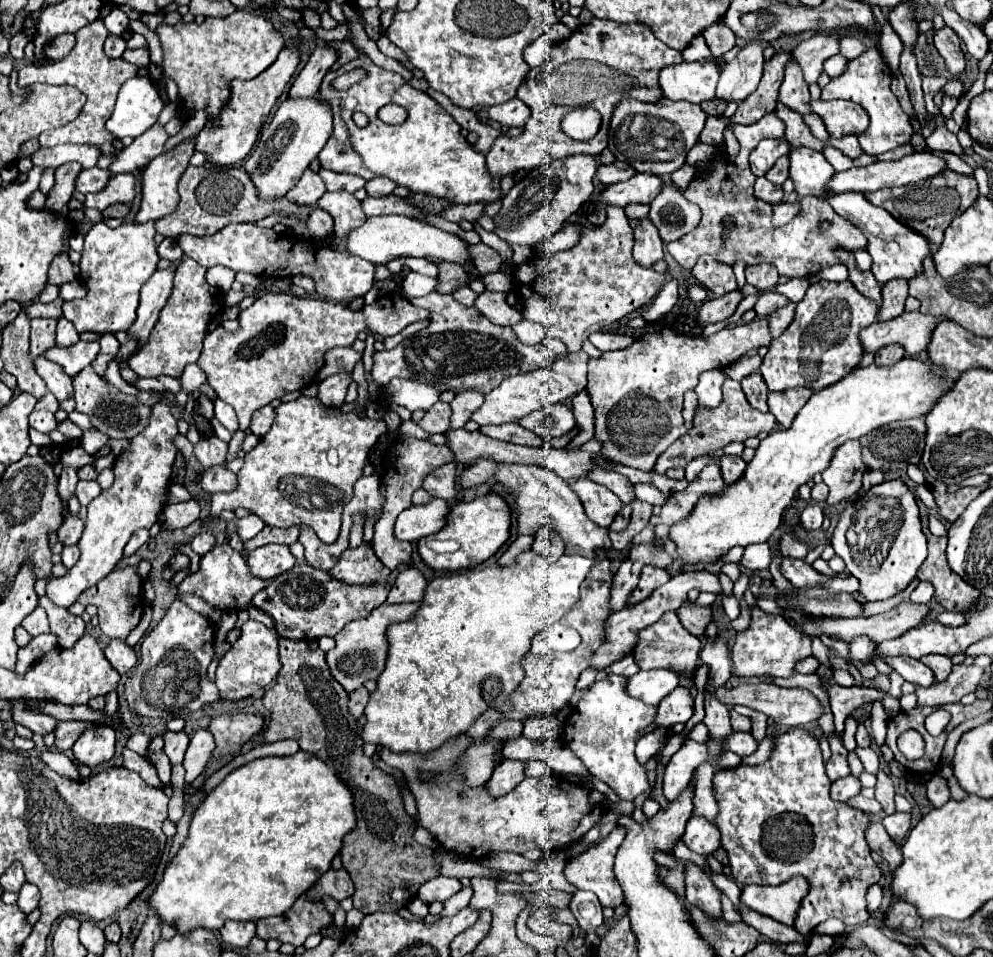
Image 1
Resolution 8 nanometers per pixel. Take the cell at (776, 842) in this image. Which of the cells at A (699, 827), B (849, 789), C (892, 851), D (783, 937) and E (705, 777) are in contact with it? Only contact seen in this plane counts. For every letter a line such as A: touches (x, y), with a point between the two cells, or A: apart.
A: touches (719, 832)
B: touches (831, 797)
C: touches (866, 838)
D: touches (799, 932)
E: touches (713, 795)

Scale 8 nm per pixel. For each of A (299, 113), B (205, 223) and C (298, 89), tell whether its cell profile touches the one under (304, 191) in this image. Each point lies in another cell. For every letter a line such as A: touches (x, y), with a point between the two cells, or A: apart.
A: touches (296, 182)
B: touches (297, 203)
C: apart

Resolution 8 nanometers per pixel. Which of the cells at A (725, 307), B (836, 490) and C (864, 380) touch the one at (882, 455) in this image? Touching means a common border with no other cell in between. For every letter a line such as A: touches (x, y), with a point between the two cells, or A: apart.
A: apart
B: touches (861, 455)
C: touches (889, 423)

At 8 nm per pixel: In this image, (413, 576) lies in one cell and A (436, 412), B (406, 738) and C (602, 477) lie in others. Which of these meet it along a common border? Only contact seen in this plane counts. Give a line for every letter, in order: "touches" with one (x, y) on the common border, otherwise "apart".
A: apart
B: touches (423, 591)
C: apart

